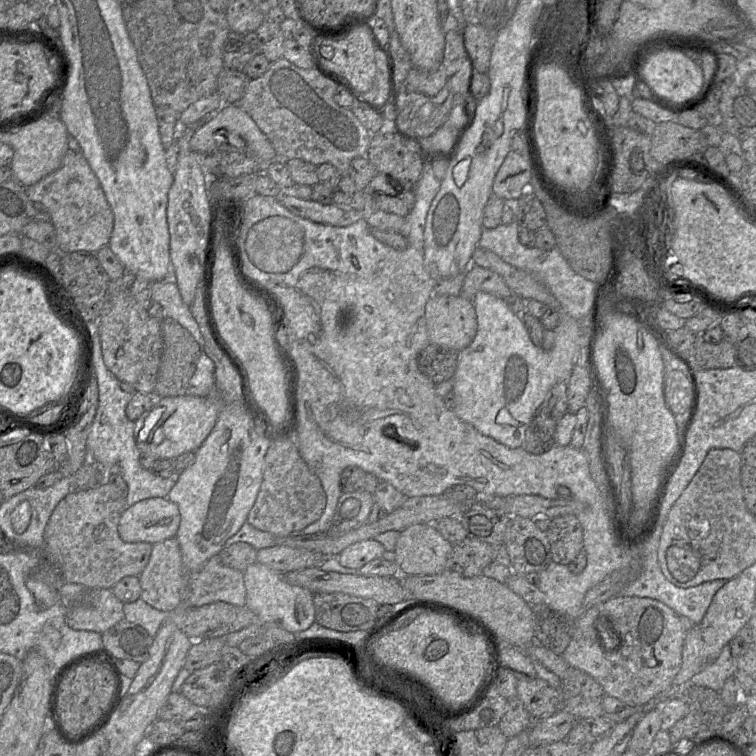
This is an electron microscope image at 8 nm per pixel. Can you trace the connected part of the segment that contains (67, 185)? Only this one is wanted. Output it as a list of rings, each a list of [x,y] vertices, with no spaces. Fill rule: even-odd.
[[[68,150],[57,170],[26,187],[33,203],[41,203],[49,212],[56,233],[56,250],[61,254],[75,251],[97,253],[108,246],[114,216],[99,180],[82,152]]]

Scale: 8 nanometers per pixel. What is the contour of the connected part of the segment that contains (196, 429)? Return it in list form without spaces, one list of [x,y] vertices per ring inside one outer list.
[[[183,395],[156,398],[155,404],[135,421],[134,438],[136,444],[141,453],[150,454],[156,458],[176,459],[181,454],[196,451],[214,428],[220,410],[221,404],[209,396]]]

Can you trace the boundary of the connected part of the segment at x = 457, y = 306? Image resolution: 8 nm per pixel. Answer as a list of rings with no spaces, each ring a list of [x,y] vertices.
[[[433,294],[425,305],[425,320],[429,342],[445,348],[461,351],[476,335],[473,303],[460,295]]]

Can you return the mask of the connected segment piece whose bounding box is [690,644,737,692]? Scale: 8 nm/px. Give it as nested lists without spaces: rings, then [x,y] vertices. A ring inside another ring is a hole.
[[[727,644],[722,648],[718,658],[695,674],[690,681],[694,685],[719,692],[725,681],[734,676],[736,661],[737,658],[733,657],[730,646]]]

